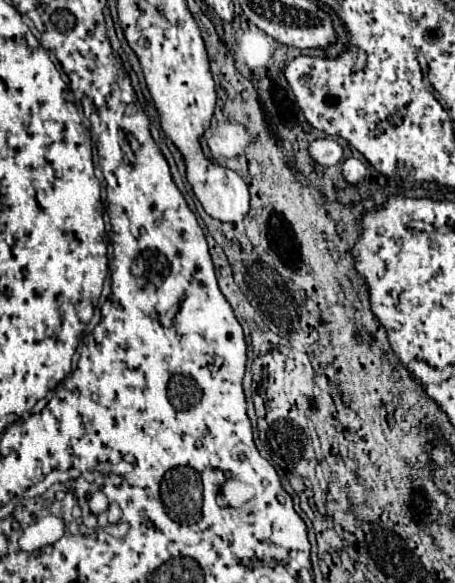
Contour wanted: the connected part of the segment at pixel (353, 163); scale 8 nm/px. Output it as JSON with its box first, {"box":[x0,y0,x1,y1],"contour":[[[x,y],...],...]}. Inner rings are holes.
{"box":[342,157,366,187],"contour":[[[350,157],[344,161],[342,165],[342,175],[344,175],[344,181],[352,187],[358,187],[364,179],[366,179],[366,167],[362,161]]]}

